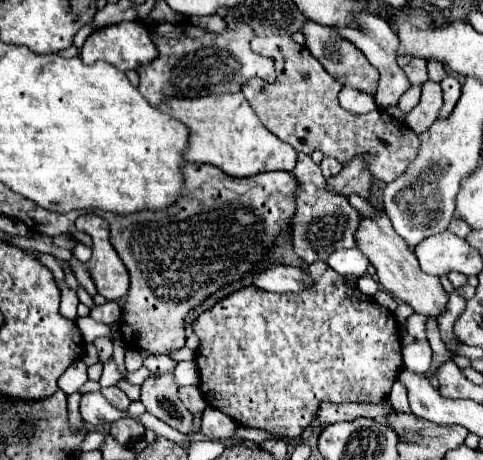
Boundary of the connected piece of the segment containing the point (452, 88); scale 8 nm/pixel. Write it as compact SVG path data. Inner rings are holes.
M447 76L443 82L441 82L441 88L443 88L443 96L445 96L445 104L439 112L439 118L445 118L451 114L451 110L455 108L459 96L461 96L461 84L457 78L453 76Z

